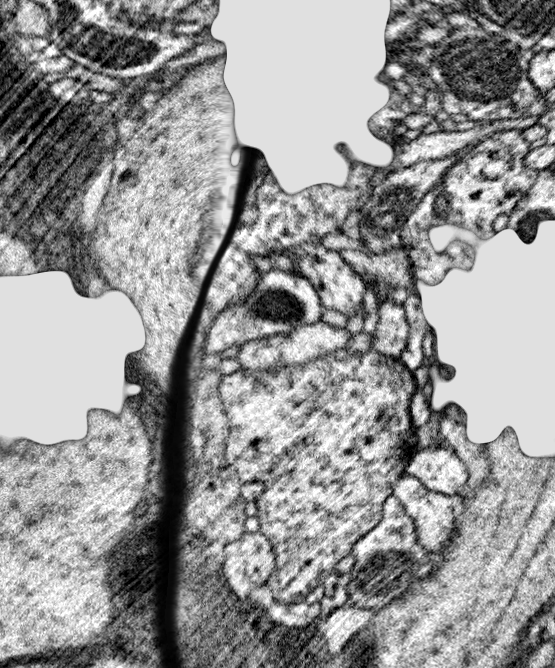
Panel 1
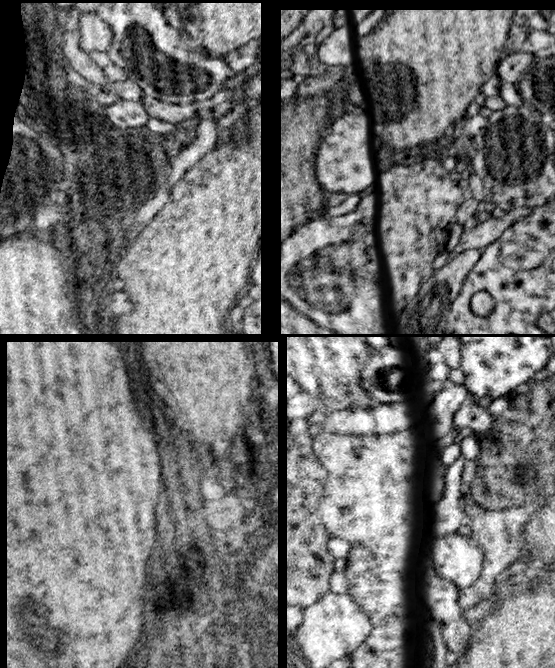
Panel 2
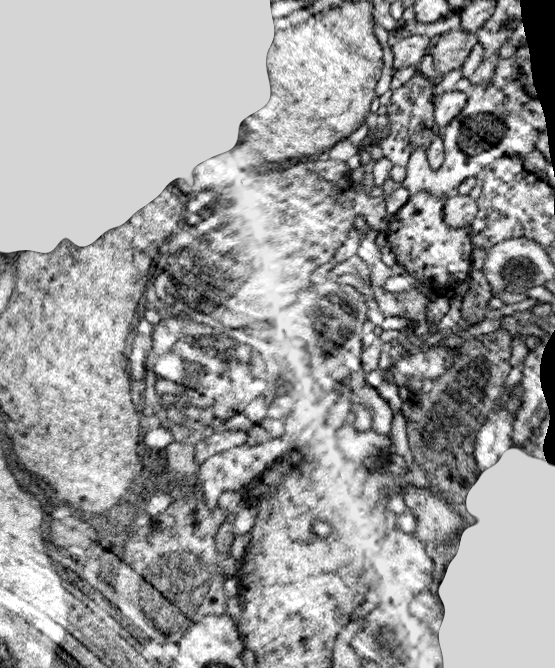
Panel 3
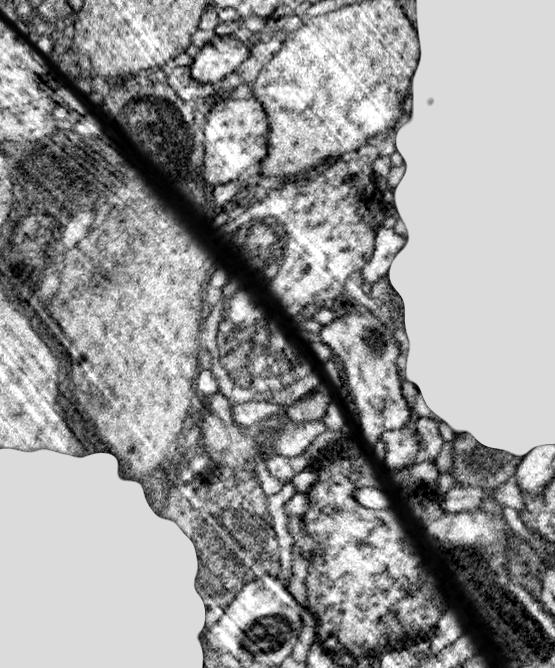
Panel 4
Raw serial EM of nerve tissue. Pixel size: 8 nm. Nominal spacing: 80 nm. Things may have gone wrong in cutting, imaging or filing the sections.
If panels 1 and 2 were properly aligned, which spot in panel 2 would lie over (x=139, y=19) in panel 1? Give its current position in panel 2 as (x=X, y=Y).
(x=208, y=48)

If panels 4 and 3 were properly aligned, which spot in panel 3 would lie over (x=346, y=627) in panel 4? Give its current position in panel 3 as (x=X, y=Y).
(x=292, y=666)

